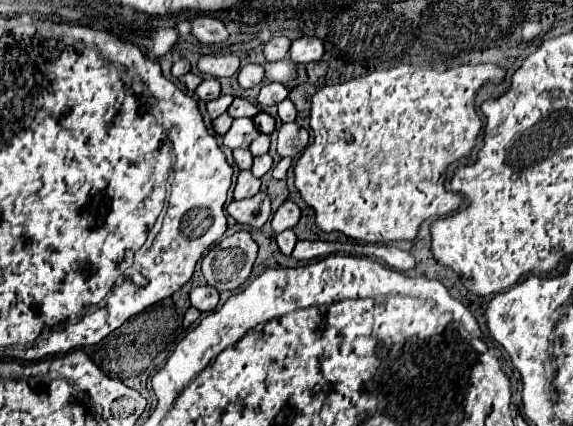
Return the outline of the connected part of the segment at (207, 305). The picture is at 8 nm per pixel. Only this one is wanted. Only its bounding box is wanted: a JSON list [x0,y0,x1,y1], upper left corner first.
[189,285,219,313]

